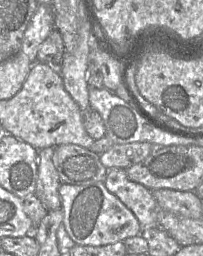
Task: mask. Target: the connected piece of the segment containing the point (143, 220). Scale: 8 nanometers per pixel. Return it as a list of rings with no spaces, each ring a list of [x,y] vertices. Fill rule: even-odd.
[[[108,169],[104,184],[110,193],[133,212],[140,224],[141,231],[159,226],[157,201],[148,188],[127,177],[126,169]]]

